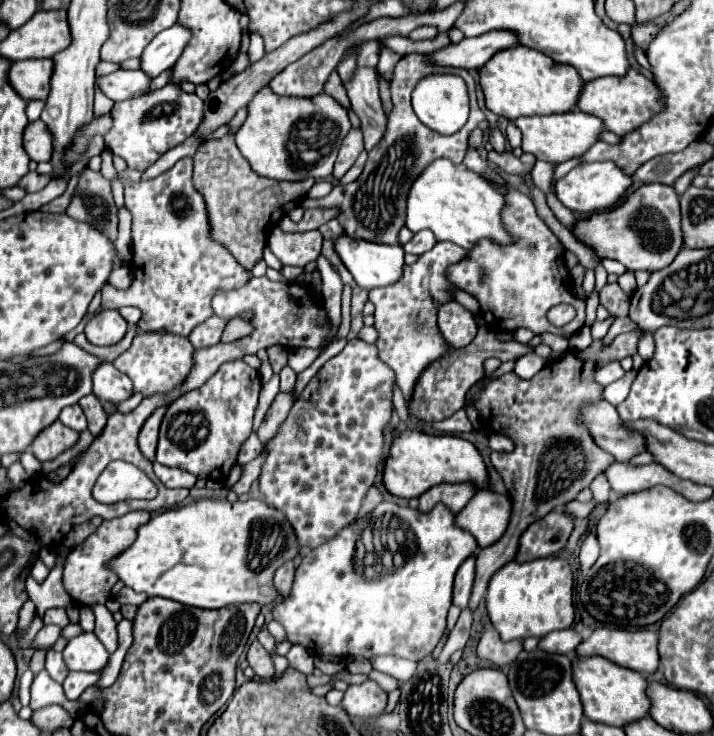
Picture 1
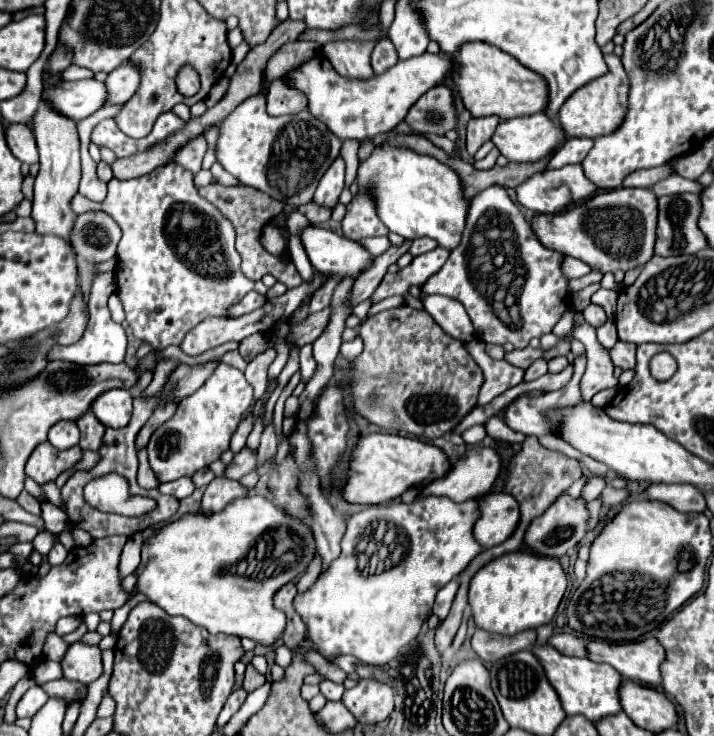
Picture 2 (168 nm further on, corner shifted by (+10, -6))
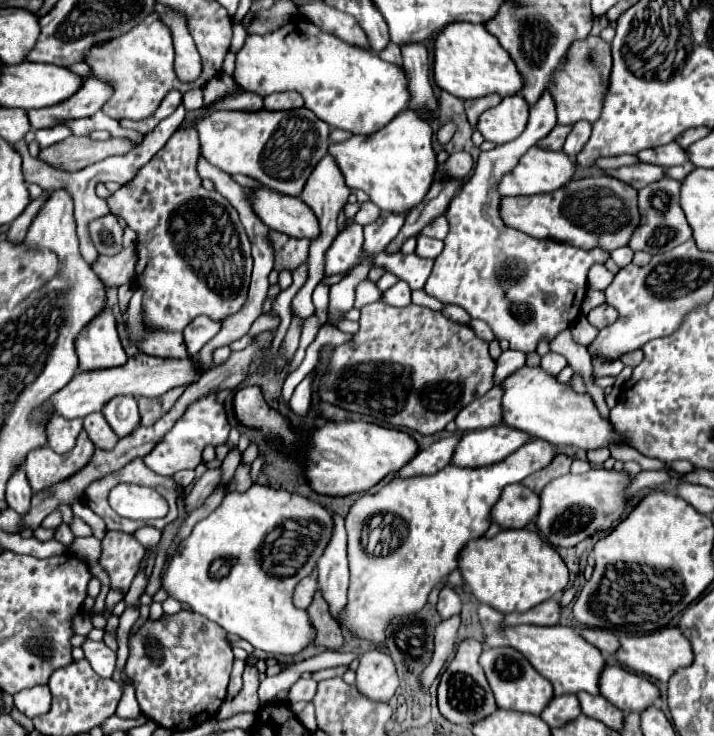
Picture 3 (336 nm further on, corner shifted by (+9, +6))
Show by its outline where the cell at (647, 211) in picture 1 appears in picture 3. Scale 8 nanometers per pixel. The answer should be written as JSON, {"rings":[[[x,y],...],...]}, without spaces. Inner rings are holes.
{"rings":[[[607,174],[573,180],[567,184],[567,188],[551,194],[503,198],[501,216],[505,224],[523,230],[533,238],[553,238],[583,250],[601,248],[605,252],[627,246],[641,220],[637,190]]]}

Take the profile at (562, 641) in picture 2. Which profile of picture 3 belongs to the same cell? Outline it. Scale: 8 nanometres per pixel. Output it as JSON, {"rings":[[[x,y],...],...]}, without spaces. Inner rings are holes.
{"rings":[[[583,626],[583,628],[579,630],[579,634],[581,634],[589,644],[593,644],[595,648],[599,648],[605,656],[613,654],[615,648],[619,646],[617,634],[613,634],[613,632],[609,632],[609,630],[603,630],[603,628],[587,628],[587,626]]]}

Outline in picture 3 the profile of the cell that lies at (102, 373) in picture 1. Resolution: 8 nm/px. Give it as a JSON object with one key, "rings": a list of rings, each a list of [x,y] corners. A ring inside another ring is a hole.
{"rings":[[[115,396],[107,402],[107,406],[103,406],[101,412],[119,438],[131,434],[133,428],[139,424],[137,402],[133,396]]]}

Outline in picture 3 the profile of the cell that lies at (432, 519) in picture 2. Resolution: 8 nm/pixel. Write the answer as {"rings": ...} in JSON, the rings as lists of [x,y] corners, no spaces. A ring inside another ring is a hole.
{"rings":[[[535,440],[535,442],[527,442],[523,448],[513,452],[507,460],[487,466],[487,468],[465,470],[465,468],[455,468],[455,466],[445,466],[435,476],[415,476],[415,478],[397,476],[389,484],[385,484],[377,494],[365,494],[357,498],[345,518],[345,528],[349,534],[351,584],[349,584],[347,604],[337,618],[337,624],[341,628],[347,628],[351,636],[357,640],[367,640],[371,644],[383,644],[389,622],[393,618],[411,616],[413,612],[419,612],[419,608],[427,604],[429,592],[457,568],[457,560],[465,544],[481,538],[487,532],[489,512],[493,504],[499,500],[503,488],[507,484],[521,482],[529,474],[545,468],[553,456],[555,452],[551,450],[547,442]],[[379,512],[383,512],[383,540],[381,540],[383,546],[377,554],[369,554],[367,546],[363,546],[363,530],[373,518],[373,514],[379,514]],[[385,534],[391,534],[387,554],[385,554]]]}

